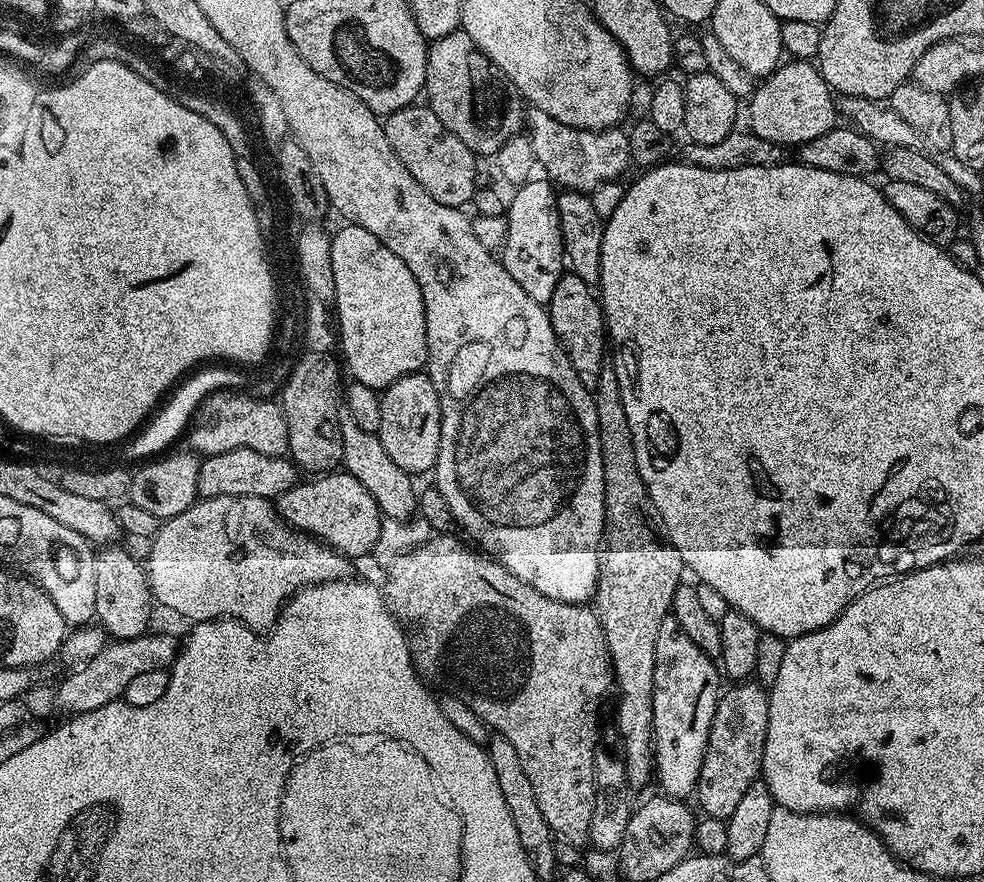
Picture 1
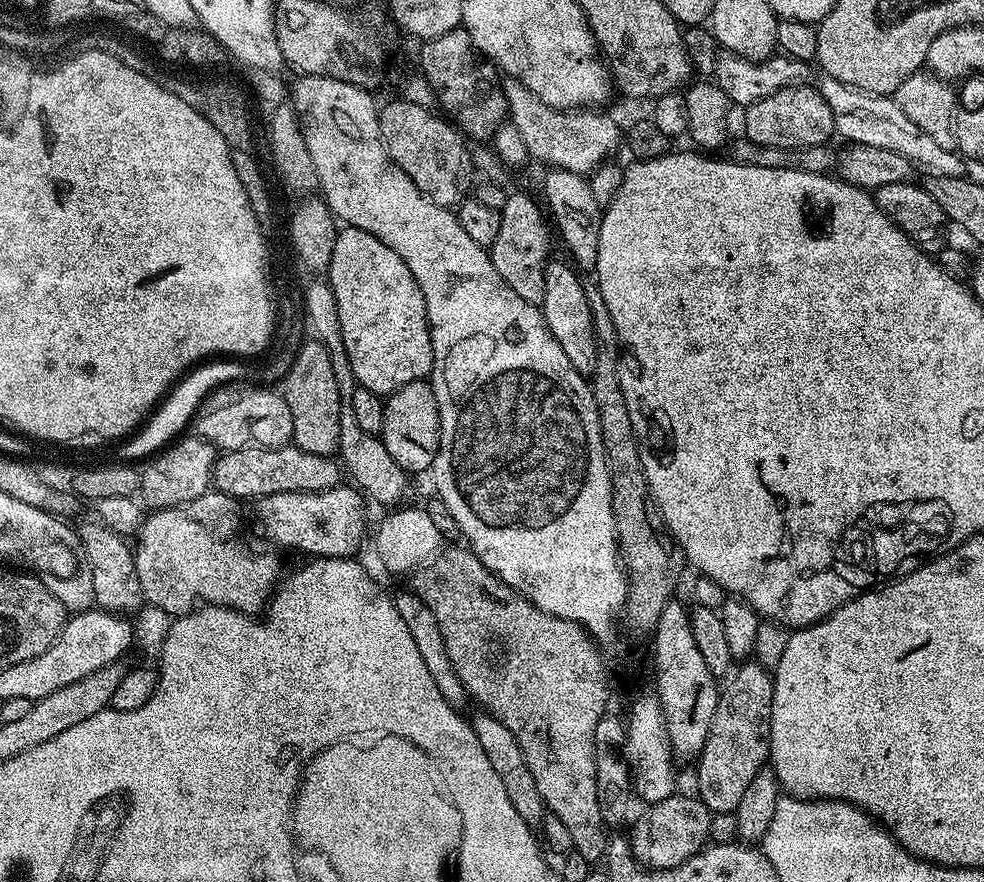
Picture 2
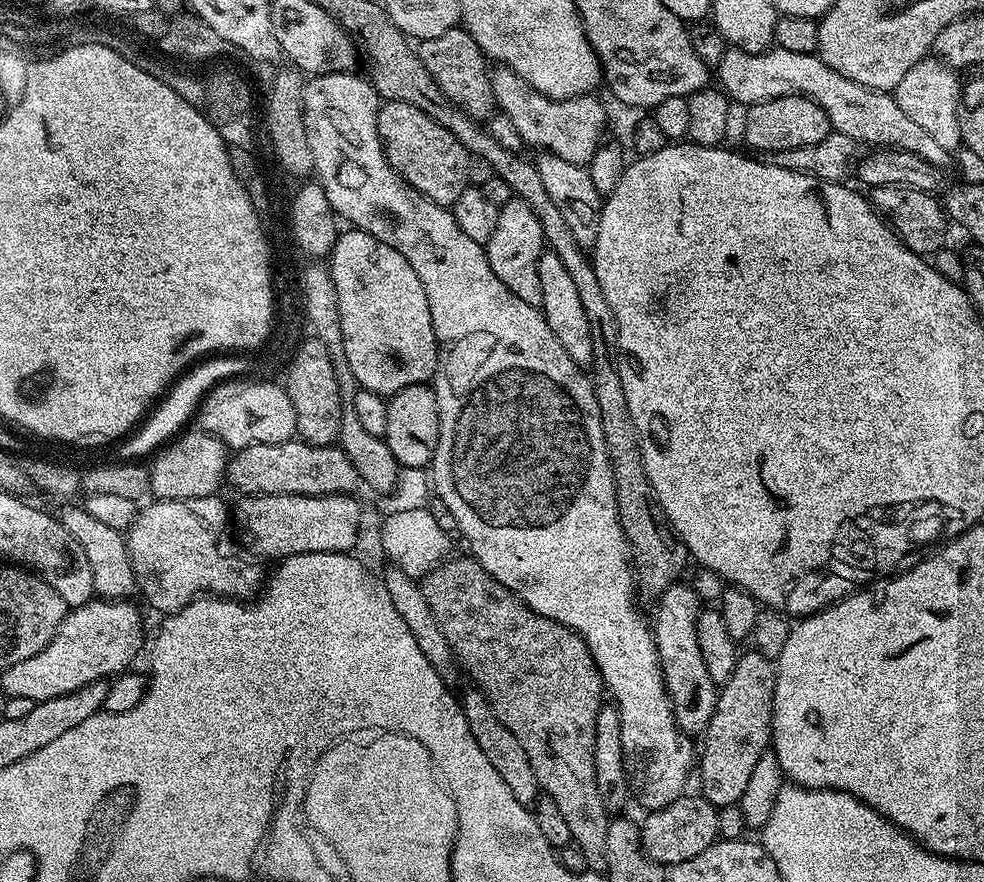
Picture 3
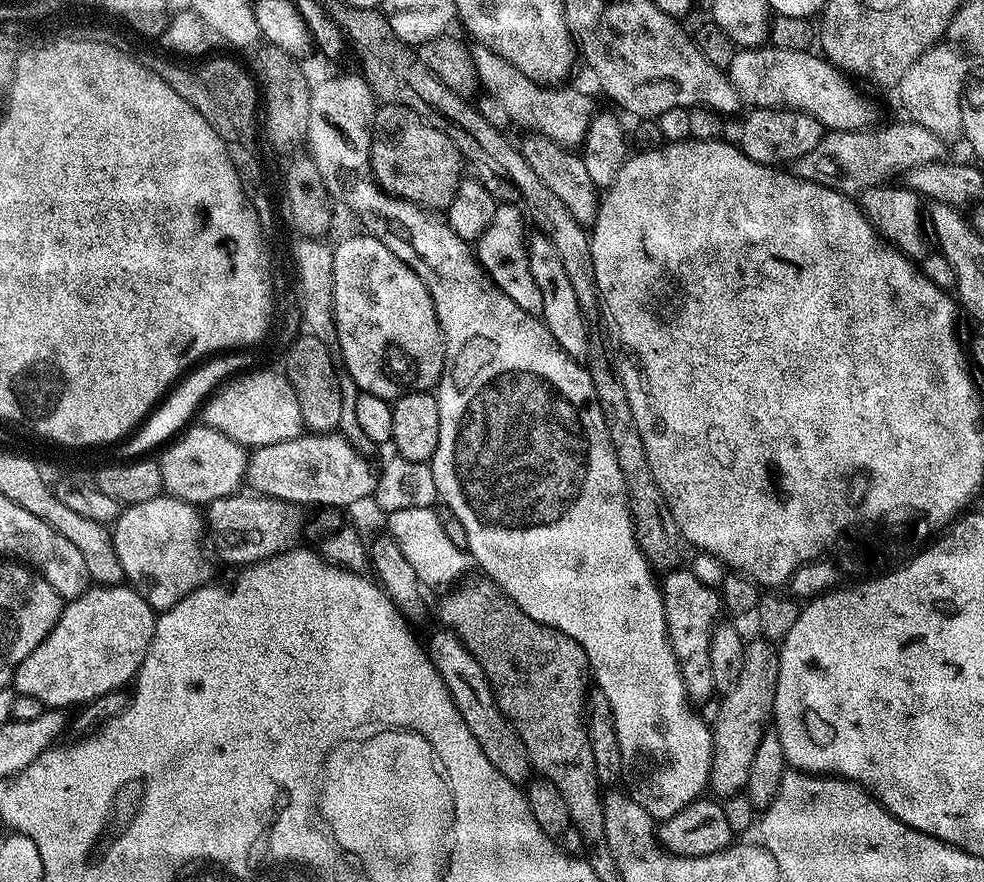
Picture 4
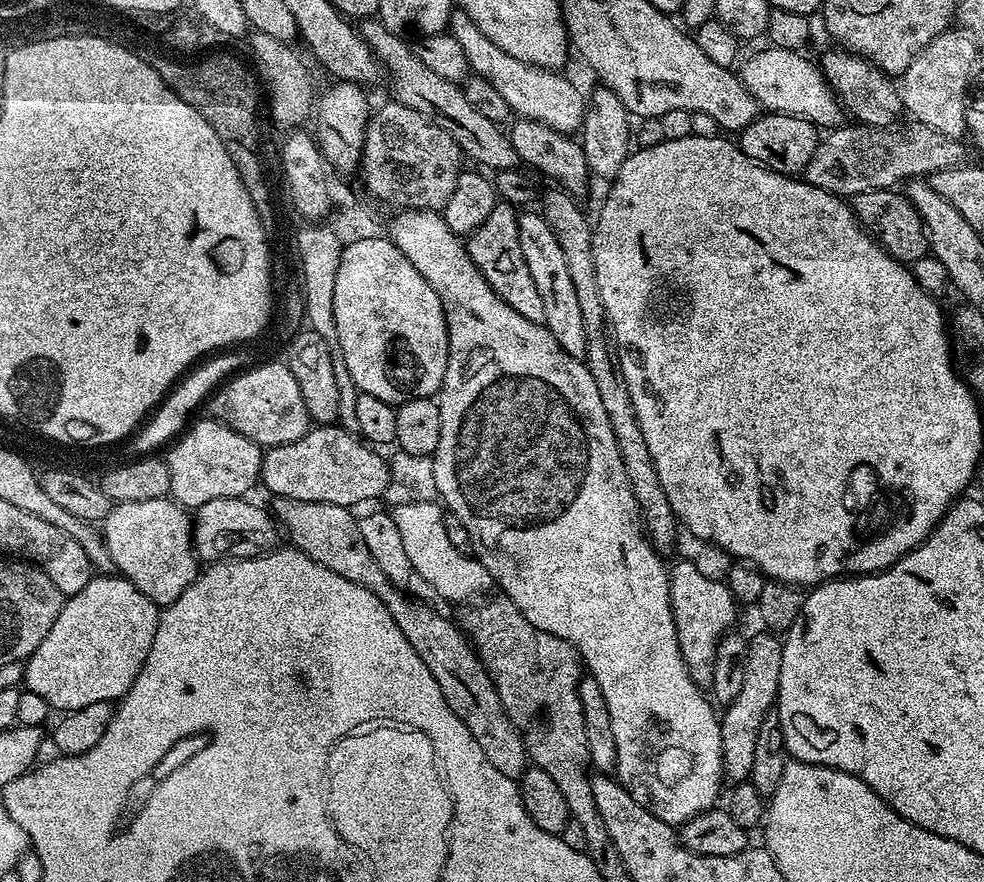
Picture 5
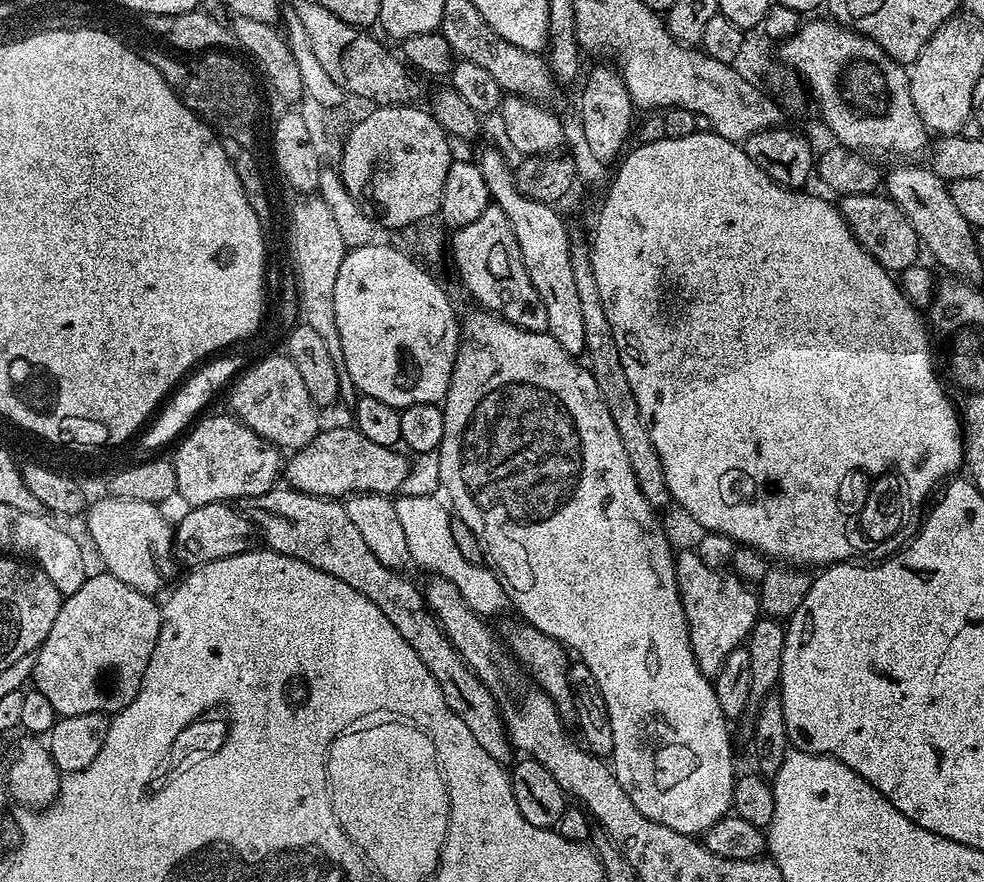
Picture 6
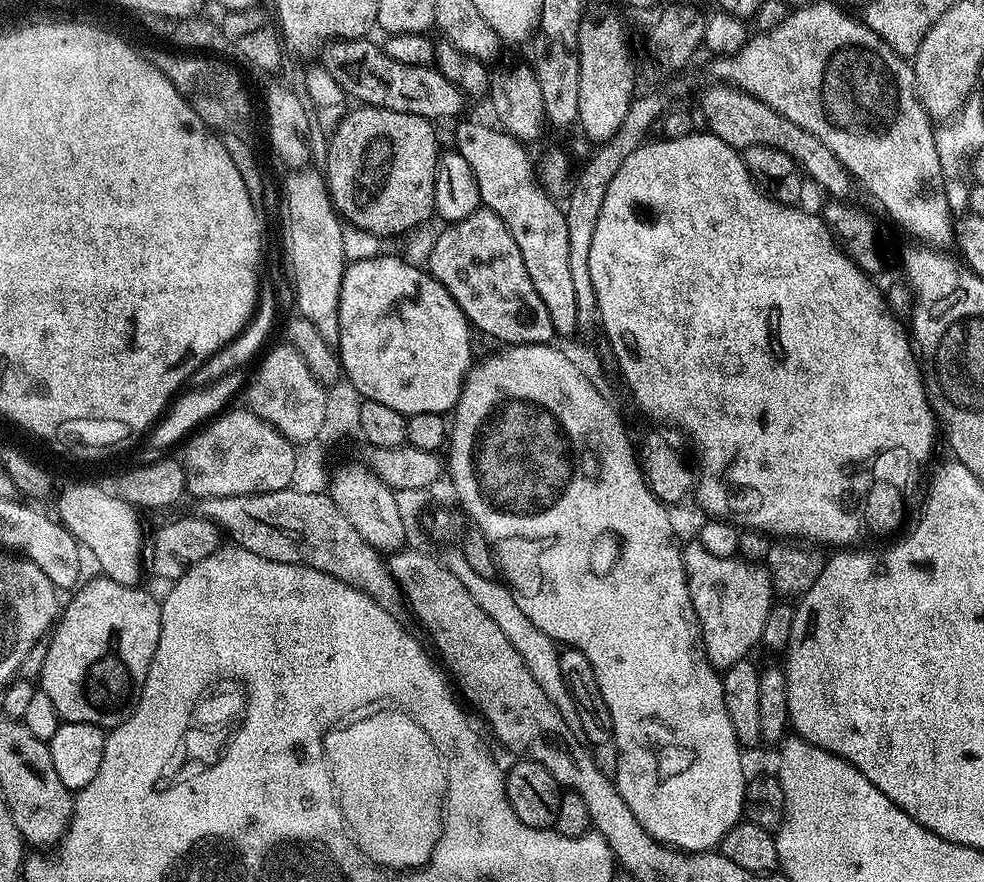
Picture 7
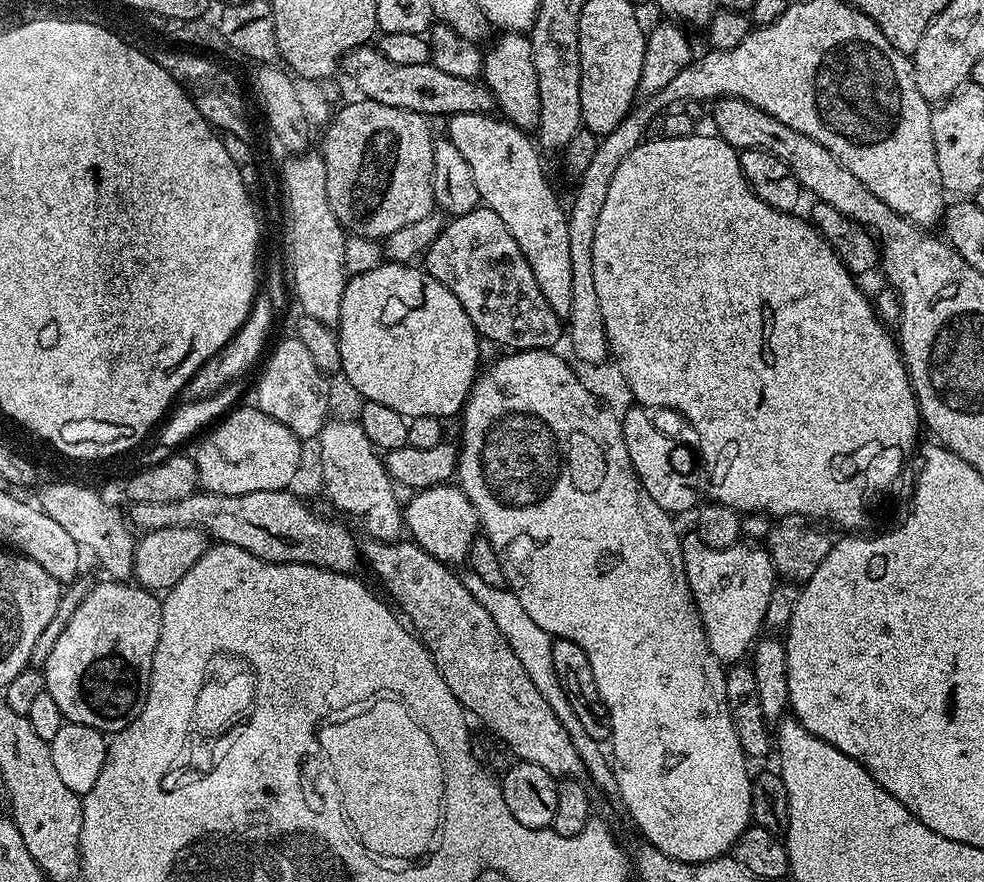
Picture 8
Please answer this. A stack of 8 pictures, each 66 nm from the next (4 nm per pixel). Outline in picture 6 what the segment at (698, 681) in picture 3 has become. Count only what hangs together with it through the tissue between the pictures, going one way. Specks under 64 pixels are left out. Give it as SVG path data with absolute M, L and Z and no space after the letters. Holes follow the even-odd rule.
M694 550L676 556L676 585L682 598L688 623L688 637L694 650L694 658L698 662L698 670L702 670L704 676L714 678L722 670L722 662L726 662L728 655L747 641L750 630L761 619L760 597L732 570L706 566L706 562L702 562L702 558L698 558Z

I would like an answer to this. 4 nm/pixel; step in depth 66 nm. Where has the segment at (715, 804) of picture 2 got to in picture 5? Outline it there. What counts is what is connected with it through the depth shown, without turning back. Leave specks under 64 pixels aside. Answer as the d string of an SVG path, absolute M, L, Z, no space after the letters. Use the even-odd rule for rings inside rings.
M761 631L747 637L746 678L742 681L742 690L738 690L738 698L727 704L719 717L722 738L720 771L723 779L728 782L744 782L751 777L754 766L754 742L758 738L758 730L762 730L766 714L773 711L776 695L780 689L784 642L773 631Z

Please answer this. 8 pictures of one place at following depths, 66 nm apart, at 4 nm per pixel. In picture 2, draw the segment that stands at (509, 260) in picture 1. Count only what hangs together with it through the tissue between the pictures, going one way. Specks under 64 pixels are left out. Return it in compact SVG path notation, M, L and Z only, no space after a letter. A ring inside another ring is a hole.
M513 191L508 197L506 206L500 209L502 227L499 228L498 238L494 238L490 249L494 270L502 274L506 286L510 286L514 294L526 298L526 302L537 306L544 303L546 294L546 274L544 272L550 263L548 251L552 248L552 240L554 244L549 217L541 205L540 208L536 205L534 197L527 196L524 192Z

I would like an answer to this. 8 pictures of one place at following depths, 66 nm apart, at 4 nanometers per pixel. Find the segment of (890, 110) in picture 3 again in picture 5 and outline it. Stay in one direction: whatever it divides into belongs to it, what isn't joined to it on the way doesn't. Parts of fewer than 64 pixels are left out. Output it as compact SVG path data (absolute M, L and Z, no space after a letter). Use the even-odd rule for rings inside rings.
M764 46L761 52L754 53L744 65L739 65L738 75L761 109L797 116L821 129L831 130L841 123L842 103L839 95L828 85L823 67L817 61L815 64L807 60L804 55L803 51Z

